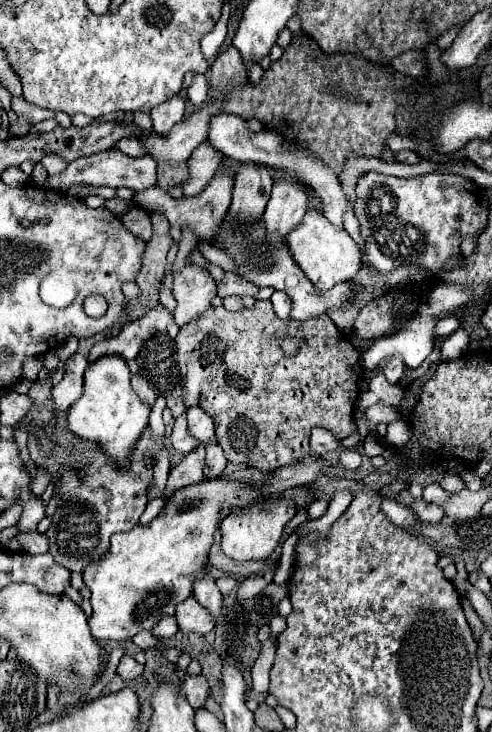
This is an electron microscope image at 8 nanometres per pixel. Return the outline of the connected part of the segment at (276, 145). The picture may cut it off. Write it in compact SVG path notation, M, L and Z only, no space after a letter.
M218 113L210 119L210 127L208 127L208 143L212 143L212 147L228 157L232 157L234 161L252 161L252 163L262 163L262 165L270 165L270 167L278 167L278 169L286 169L288 173L294 173L296 177L300 177L304 183L308 183L316 195L322 199L322 211L324 217L336 225L338 229L344 229L344 213L350 211L350 201L346 199L338 177L334 175L334 171L330 171L320 159L316 159L312 153L308 151L300 151L294 147L288 147L284 143L284 139L274 133L274 131L258 131L252 133L246 127L246 121L242 117L236 115L226 115L226 113Z

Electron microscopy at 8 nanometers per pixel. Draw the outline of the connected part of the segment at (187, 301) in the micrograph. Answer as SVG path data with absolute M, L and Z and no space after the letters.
M188 263L176 277L172 285L172 293L178 301L174 319L176 325L182 327L194 319L198 319L216 297L216 283L208 269Z

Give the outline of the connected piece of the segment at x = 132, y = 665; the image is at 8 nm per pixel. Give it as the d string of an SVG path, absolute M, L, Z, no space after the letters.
M124 655L124 657L120 659L118 675L120 675L122 679L136 679L138 675L142 675L142 671L144 671L144 665L140 665L134 657Z

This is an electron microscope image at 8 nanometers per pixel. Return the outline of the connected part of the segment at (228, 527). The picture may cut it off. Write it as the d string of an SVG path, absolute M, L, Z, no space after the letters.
M276 497L276 499L266 499L266 503L252 507L246 515L236 515L230 513L222 523L220 523L220 533L222 541L220 547L224 555L228 555L234 561L250 561L250 559L268 559L272 551L276 549L284 525L296 515L296 505L288 497Z

